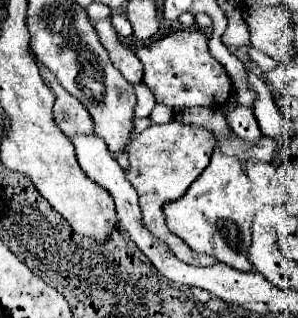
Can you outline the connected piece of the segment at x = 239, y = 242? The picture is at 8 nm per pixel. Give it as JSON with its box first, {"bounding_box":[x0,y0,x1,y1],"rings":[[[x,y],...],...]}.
{"bounding_box":[164,146,254,270],"rings":[[[216,146],[208,168],[192,182],[192,186],[188,188],[188,192],[182,198],[168,202],[164,206],[164,214],[166,214],[166,224],[168,224],[170,232],[176,234],[178,238],[182,238],[194,252],[210,254],[218,262],[224,262],[236,270],[252,270],[250,262],[246,258],[246,250],[252,242],[250,226],[252,226],[252,218],[254,218],[254,202],[250,196],[250,178],[242,170],[242,164],[236,156],[224,156],[220,152],[220,148]]]}

